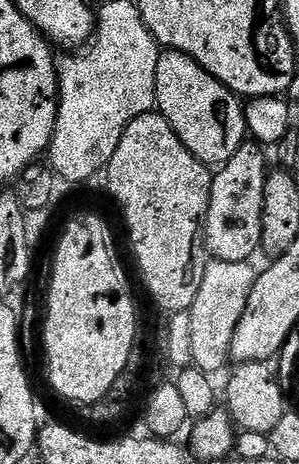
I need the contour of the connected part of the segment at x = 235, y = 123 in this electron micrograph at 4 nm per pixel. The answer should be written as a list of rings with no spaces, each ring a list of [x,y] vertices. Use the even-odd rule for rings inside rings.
[[[164,50],[156,67],[156,103],[158,112],[171,124],[175,135],[179,135],[181,142],[195,155],[210,167],[220,167],[239,151],[239,147],[246,144],[247,130],[245,128],[245,105],[242,98],[231,92],[225,84],[219,83],[211,74],[195,63],[186,53]]]

